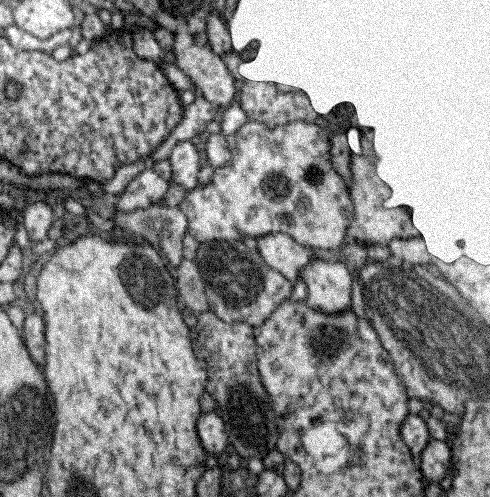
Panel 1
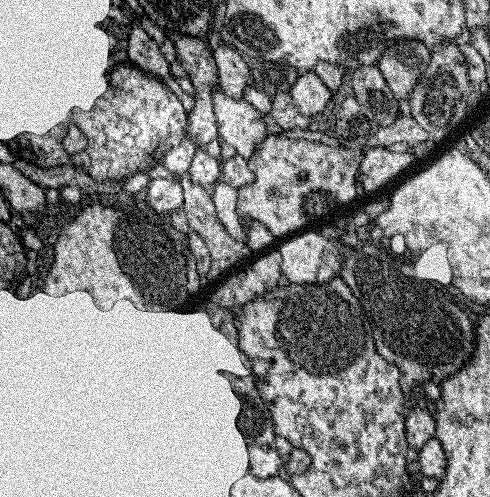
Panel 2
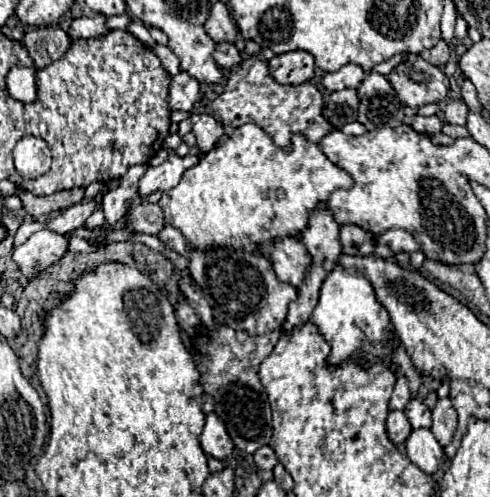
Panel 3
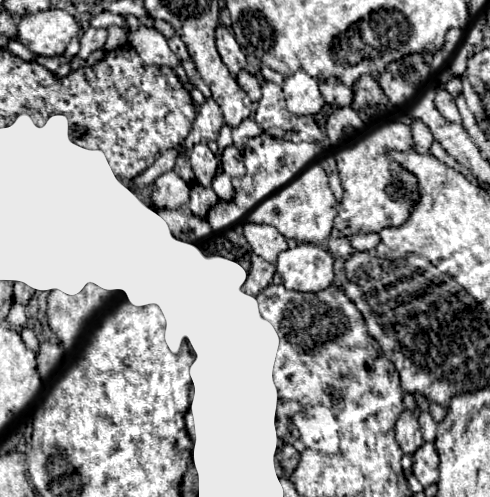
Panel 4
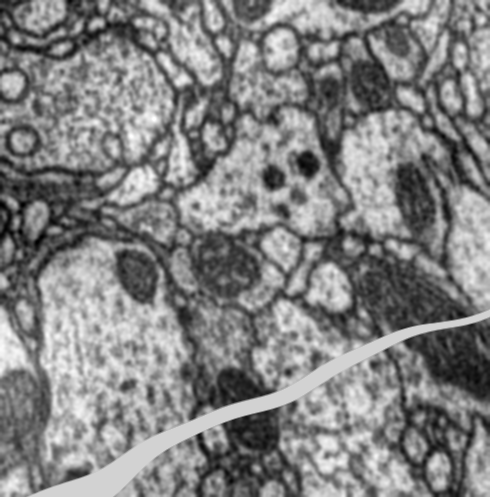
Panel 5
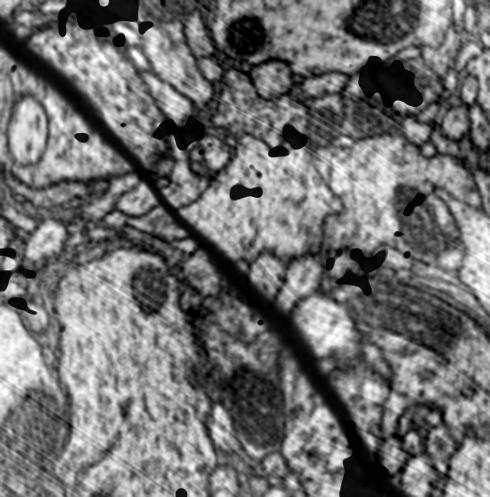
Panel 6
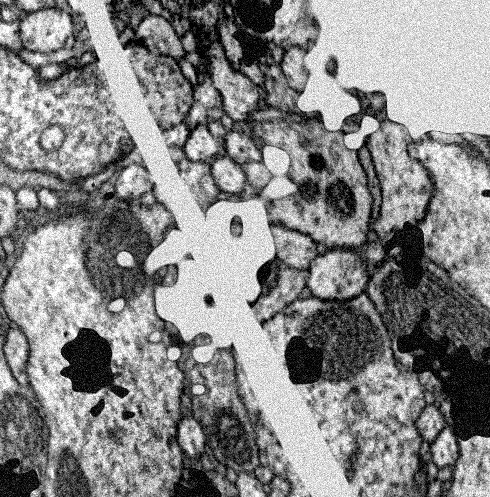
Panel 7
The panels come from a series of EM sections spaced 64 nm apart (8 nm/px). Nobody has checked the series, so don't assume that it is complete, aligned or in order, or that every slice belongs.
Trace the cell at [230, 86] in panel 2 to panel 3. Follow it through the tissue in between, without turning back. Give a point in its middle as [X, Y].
[220, 27]

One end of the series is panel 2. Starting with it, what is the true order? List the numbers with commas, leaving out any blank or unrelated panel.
2, 7, 4, 1, 5, 6, 3

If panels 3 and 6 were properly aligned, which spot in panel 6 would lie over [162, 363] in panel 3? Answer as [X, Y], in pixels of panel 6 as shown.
[164, 342]

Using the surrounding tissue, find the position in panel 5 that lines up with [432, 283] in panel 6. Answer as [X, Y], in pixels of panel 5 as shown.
[428, 280]

